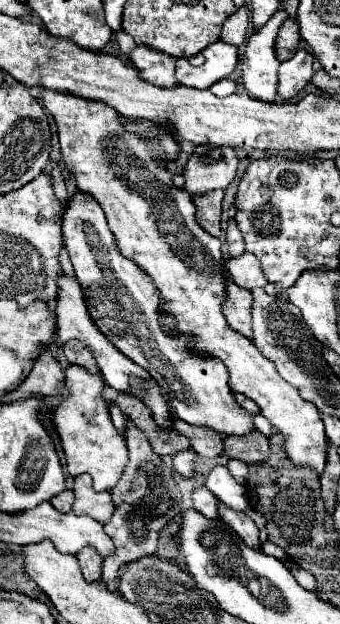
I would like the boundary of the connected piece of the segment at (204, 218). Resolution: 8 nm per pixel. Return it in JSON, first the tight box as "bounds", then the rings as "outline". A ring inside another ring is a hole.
{"bounds":[192,189,222,237],"outline":[[[214,189],[210,193],[192,197],[196,205],[196,219],[210,235],[220,237],[220,213],[222,213],[222,189]]]}

